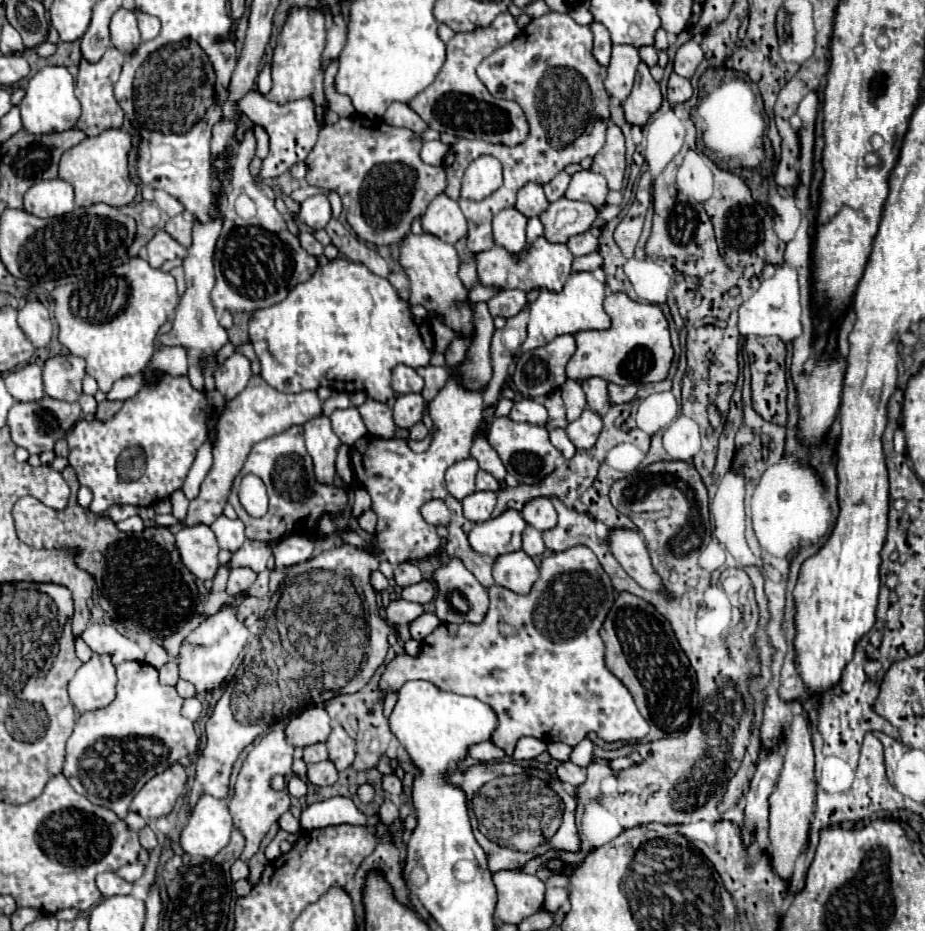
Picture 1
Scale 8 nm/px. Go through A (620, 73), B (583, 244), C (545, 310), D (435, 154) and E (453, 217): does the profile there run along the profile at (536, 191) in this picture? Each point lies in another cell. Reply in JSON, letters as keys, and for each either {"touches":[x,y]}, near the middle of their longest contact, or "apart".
{"A":"apart","B":"apart","C":"apart","D":"apart","E":"apart"}

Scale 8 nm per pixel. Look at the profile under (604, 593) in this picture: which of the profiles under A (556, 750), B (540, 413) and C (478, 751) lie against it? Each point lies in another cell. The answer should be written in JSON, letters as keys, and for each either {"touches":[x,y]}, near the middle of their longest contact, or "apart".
{"A":{"touches":[561,742]},"B":"apart","C":{"touches":[499,747]}}

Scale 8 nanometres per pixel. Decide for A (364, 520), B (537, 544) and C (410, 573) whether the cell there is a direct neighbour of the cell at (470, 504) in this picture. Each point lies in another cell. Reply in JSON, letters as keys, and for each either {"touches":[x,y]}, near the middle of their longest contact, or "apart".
{"A":"apart","B":"apart","C":"apart"}

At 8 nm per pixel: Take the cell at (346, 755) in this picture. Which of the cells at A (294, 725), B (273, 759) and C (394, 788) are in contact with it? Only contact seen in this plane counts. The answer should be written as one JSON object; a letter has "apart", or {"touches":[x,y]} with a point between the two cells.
{"A":{"touches":[330,732]},"B":"apart","C":"apart"}

